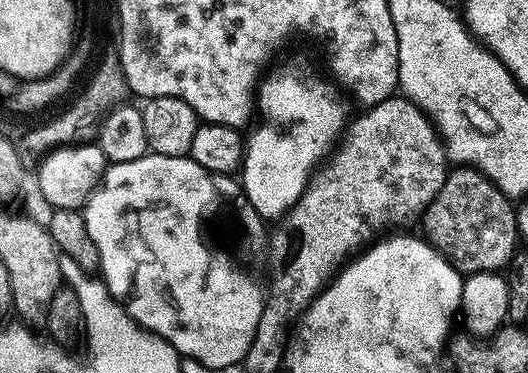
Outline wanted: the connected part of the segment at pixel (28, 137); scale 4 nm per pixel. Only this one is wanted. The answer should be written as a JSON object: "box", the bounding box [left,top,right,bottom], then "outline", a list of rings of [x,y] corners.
{"box":[16,56,130,171],"outline":[[[102,56],[101,66],[93,73],[89,86],[73,101],[70,109],[62,111],[58,117],[29,129],[22,135],[21,141],[16,142],[19,159],[29,171],[36,170],[45,160],[45,156],[67,145],[88,145],[96,138],[101,130],[101,123],[106,113],[116,109],[118,105],[126,104],[130,96],[129,84],[121,70],[121,61],[113,61],[113,56]]]}

